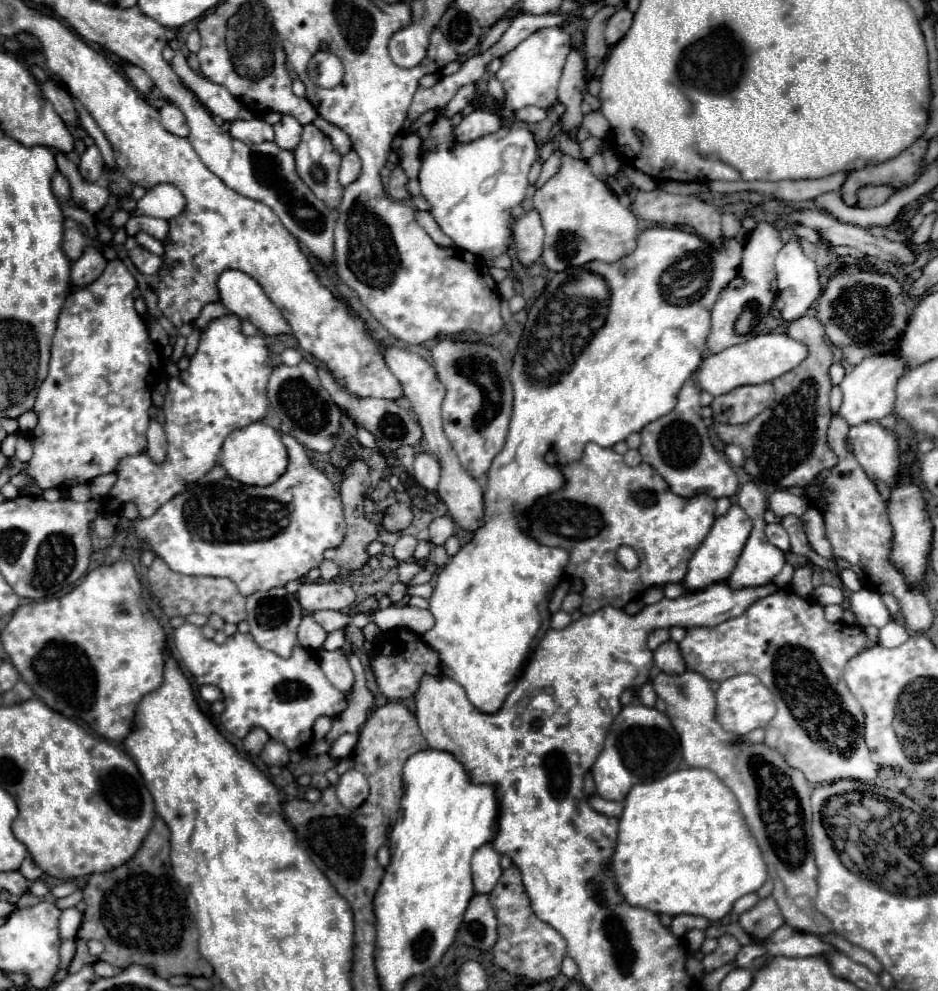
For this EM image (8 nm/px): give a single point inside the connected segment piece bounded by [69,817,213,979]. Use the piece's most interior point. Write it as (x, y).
(138, 911)

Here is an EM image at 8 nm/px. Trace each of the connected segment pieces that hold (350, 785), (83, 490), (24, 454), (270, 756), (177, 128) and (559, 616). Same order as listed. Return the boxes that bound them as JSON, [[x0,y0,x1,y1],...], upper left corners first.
[[335,769,369,809],[67,485,91,501],[15,435,31,463],[261,739,289,767],[159,103,189,137],[549,611,571,629]]

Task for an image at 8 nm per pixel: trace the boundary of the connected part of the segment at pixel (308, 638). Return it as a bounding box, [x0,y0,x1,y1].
[299,615,327,651]

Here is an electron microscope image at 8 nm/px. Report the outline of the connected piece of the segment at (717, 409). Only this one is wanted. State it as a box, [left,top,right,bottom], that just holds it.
[711,383,775,425]

